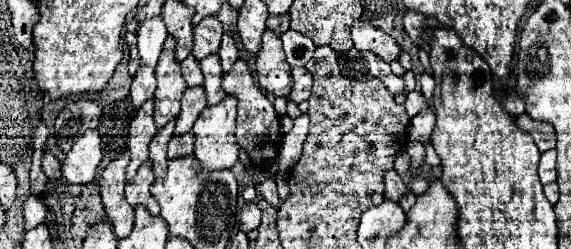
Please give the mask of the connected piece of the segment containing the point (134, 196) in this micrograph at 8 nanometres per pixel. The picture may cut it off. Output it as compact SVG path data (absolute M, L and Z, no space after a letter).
M146 160L140 168L138 174L134 176L134 180L130 180L126 184L126 200L132 206L146 206L154 216L160 214L160 206L158 202L152 198L150 194L150 184L154 182L154 172L152 172L152 160Z

